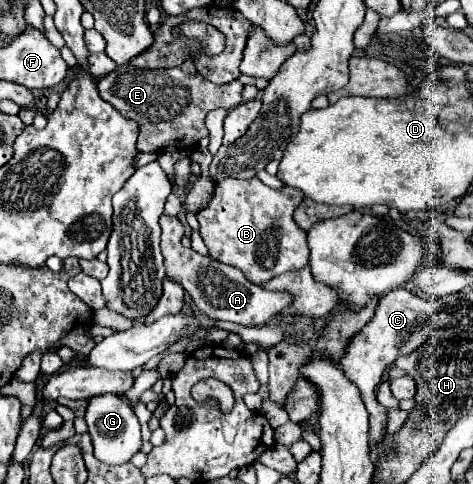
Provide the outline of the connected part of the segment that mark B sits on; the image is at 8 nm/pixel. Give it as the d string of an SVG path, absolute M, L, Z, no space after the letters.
M228 177L218 181L212 201L196 215L210 257L238 267L246 279L256 285L262 285L276 275L306 267L310 257L306 233L300 231L292 219L292 213L302 199L304 195L300 191L290 187L272 189L256 177Z

